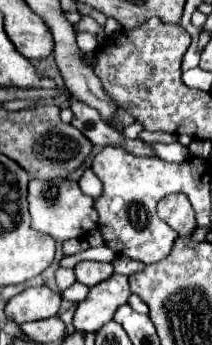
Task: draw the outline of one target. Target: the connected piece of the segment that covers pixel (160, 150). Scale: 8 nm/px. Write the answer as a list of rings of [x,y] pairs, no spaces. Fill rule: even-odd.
[[[174,142],[174,144],[152,144],[158,158],[172,158],[174,162],[182,162],[186,158],[186,146]]]

